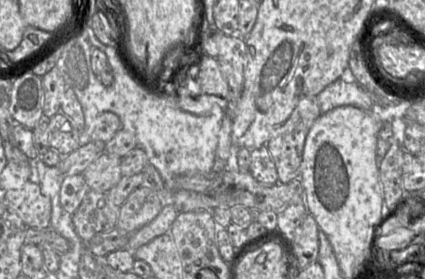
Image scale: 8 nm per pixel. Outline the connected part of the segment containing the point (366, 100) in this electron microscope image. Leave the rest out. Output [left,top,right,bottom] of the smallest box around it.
[318,75,374,113]

